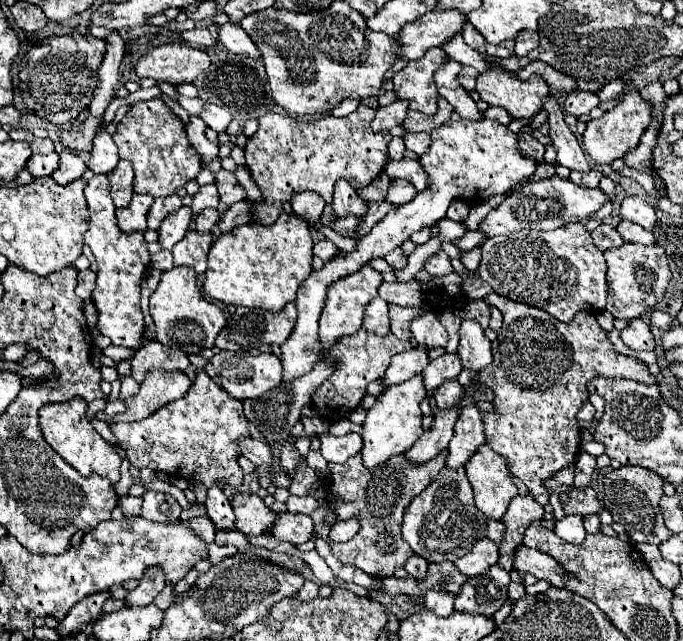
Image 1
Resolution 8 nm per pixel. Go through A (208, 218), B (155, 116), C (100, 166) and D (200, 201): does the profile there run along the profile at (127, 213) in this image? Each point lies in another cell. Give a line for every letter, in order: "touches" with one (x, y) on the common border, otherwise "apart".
A: apart
B: touches (145, 194)
C: apart
D: apart

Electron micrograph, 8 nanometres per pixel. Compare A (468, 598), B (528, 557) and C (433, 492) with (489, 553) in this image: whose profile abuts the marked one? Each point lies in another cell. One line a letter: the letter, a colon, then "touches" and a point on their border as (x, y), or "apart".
A: touches (484, 572)
B: apart
C: touches (470, 550)

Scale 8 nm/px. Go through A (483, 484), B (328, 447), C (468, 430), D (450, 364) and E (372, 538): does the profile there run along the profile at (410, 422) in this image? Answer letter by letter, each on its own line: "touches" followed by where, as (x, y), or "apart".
A: apart
B: touches (361, 442)
C: apart
D: touches (424, 387)
E: touches (380, 464)

